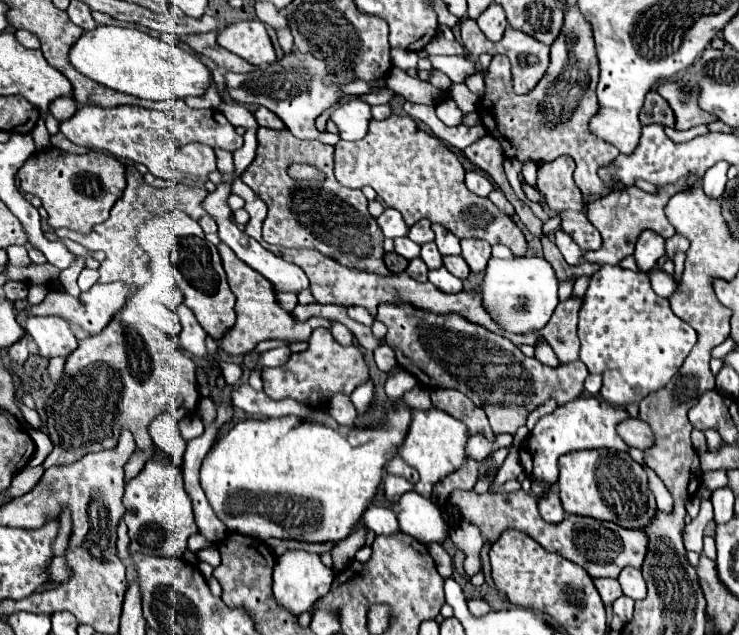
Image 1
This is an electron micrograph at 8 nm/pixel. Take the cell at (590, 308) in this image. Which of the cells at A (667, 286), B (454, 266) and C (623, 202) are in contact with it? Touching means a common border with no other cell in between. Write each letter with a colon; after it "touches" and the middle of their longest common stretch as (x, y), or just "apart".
A: touches (654, 291)
B: apart
C: touches (609, 264)

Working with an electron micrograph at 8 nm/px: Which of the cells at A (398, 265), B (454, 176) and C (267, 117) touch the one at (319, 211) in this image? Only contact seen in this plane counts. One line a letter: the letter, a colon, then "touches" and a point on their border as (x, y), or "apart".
A: touches (385, 264)
B: touches (335, 176)
C: touches (271, 128)

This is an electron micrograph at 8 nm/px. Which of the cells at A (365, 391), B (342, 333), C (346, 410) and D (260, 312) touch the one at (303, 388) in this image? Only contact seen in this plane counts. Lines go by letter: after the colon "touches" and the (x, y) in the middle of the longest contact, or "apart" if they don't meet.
A: touches (358, 385)
B: touches (337, 340)
C: touches (334, 395)
D: touches (316, 329)

